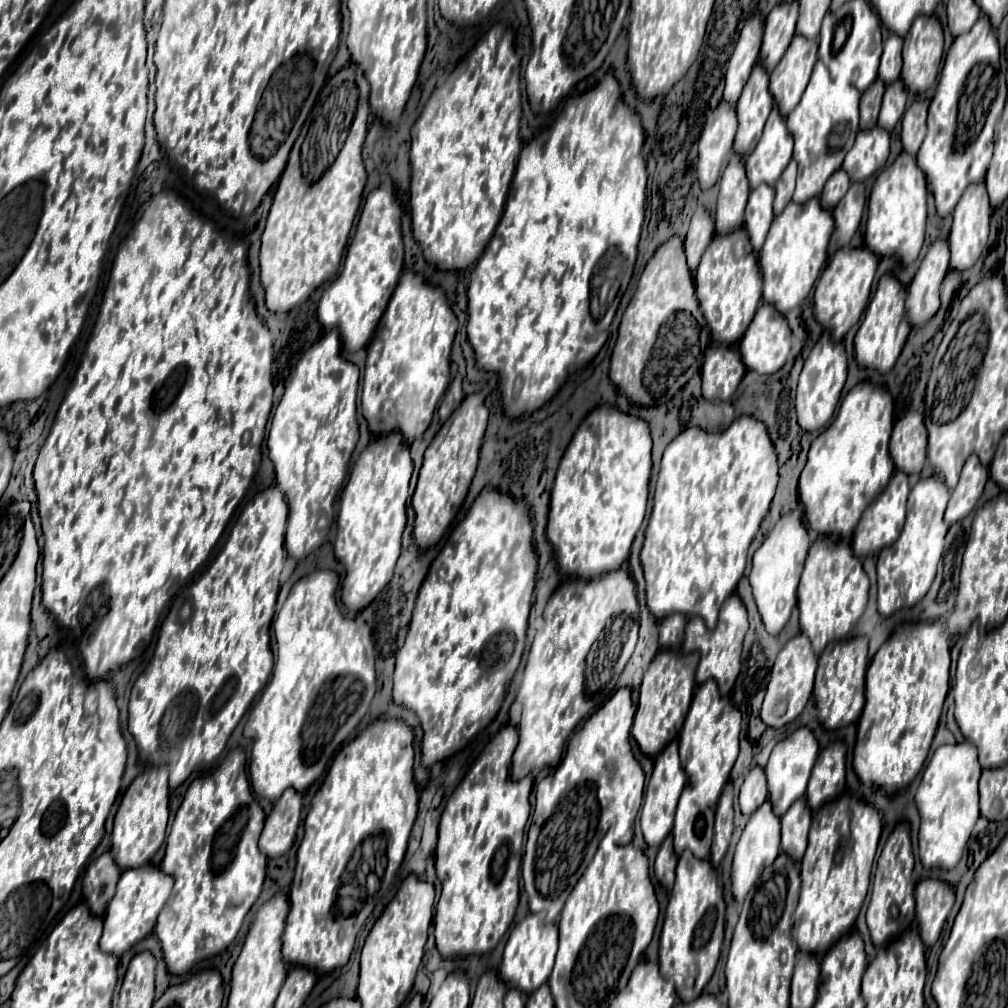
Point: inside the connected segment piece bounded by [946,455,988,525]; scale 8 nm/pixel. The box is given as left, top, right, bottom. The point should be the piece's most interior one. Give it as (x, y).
(974, 475)

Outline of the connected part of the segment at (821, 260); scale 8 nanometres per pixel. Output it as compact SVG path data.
M810 199L804 207L788 203L788 207L778 215L770 227L768 239L760 251L760 273L764 279L762 297L780 313L788 313L798 307L814 287L822 267L828 261L826 249L832 237L832 213L820 207L820 199Z

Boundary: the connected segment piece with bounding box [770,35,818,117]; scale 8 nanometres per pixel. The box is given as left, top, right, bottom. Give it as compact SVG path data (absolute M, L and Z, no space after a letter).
M796 35L796 39L792 39L792 47L788 47L788 55L784 55L776 71L772 71L770 93L782 117L788 117L788 113L800 103L818 59L816 53L818 45L814 41Z

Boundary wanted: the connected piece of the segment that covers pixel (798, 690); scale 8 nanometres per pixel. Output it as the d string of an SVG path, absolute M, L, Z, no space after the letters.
M800 633L798 637L790 639L784 649L778 653L776 663L772 667L770 673L770 683L766 689L766 697L764 697L764 705L762 705L762 721L772 727L772 729L780 729L786 723L794 721L802 709L806 707L810 695L812 695L812 687L814 687L814 673L816 673L816 665L818 665L818 657L812 651L810 639Z

